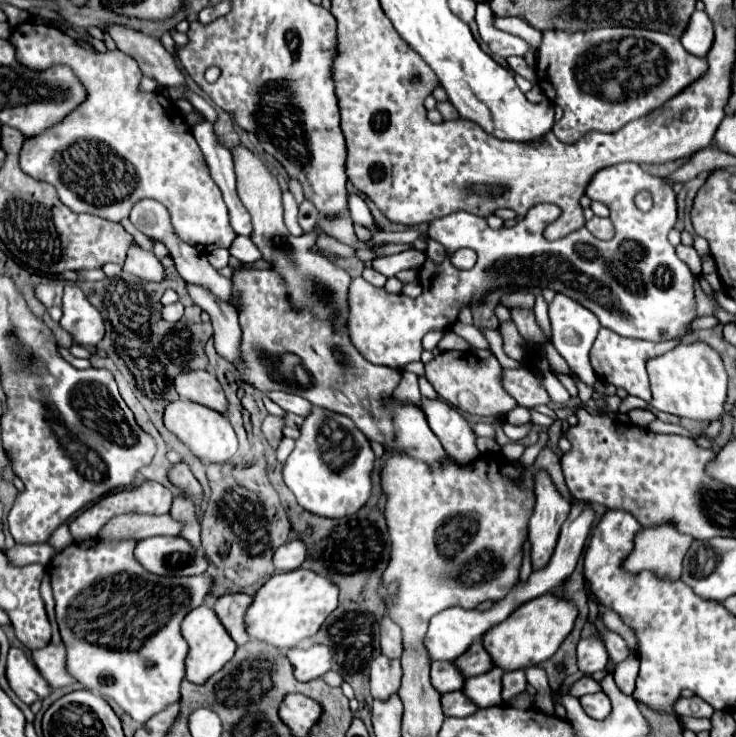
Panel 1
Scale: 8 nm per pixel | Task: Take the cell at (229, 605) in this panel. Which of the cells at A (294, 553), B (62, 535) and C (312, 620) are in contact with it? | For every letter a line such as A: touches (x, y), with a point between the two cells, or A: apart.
A: apart
B: apart
C: touches (245, 614)

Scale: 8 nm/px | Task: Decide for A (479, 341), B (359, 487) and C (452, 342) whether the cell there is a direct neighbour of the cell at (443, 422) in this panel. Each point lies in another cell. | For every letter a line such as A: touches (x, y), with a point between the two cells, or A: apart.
A: apart
B: apart
C: apart

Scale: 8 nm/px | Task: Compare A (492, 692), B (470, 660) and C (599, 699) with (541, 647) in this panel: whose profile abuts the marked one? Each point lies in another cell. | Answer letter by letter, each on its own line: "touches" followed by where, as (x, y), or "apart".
A: touches (500, 668)
B: touches (488, 652)
C: apart

